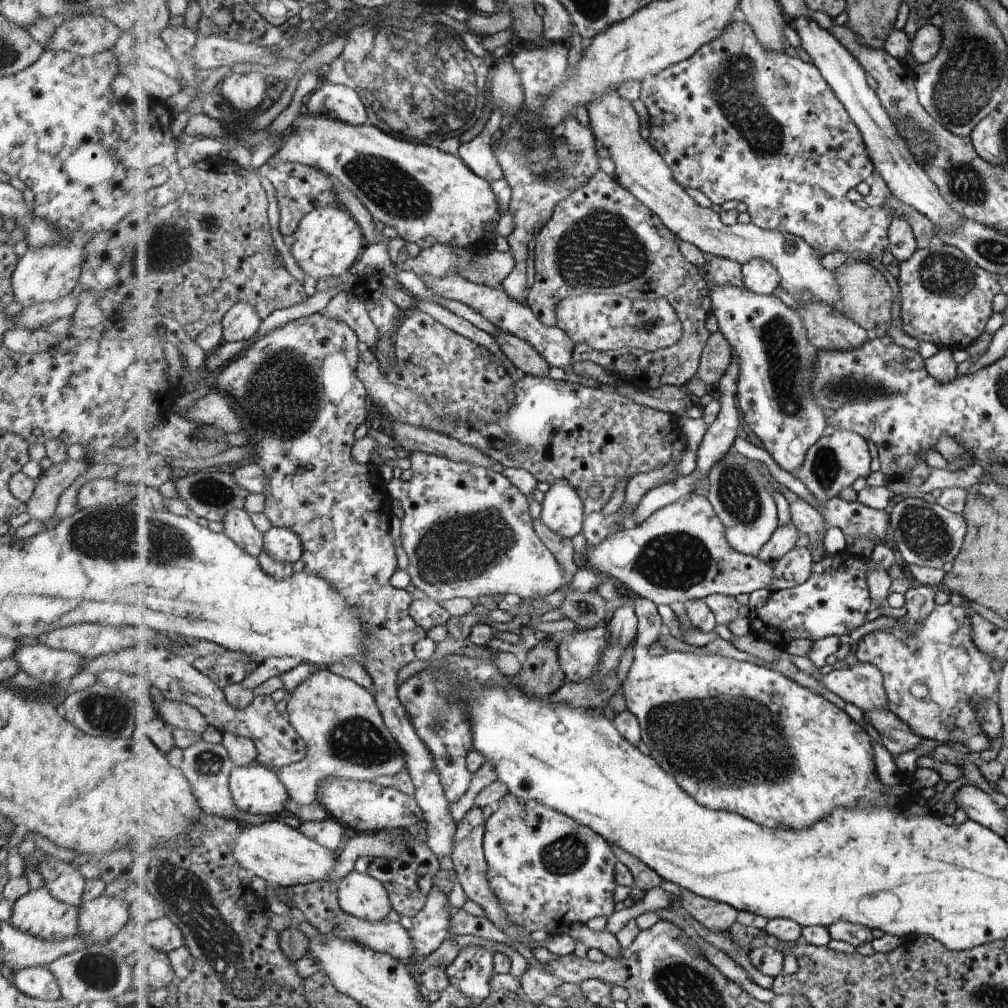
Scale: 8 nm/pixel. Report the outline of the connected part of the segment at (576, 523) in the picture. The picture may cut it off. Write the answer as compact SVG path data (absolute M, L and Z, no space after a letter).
M558 480L545 493L541 503L542 522L563 538L570 539L582 532L586 517L584 500L568 480Z

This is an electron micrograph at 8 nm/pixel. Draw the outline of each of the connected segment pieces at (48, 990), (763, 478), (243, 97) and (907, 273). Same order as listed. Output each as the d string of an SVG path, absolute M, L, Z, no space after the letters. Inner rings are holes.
M27 967L12 973L11 984L28 997L44 1001L61 998L57 981L47 967Z
M734 450L723 460L719 460L711 470L708 500L712 502L716 514L724 522L728 530L728 541L737 552L758 556L761 548L780 528L777 502L768 488L771 481L773 479L764 473L760 462L749 460Z
M262 72L233 73L220 81L220 93L235 110L251 112L266 96L267 80Z
M946 245L944 249L933 252L931 248L917 250L910 260L900 263L900 272L897 277L901 292L901 320L903 330L917 341L928 341L938 348L965 350L987 328L991 316L991 298L1001 292L999 278L982 270L969 256L966 256L958 247Z

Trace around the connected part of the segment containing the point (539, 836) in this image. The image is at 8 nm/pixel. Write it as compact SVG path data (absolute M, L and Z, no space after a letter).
M507 795L497 805L495 812L488 818L486 824L486 833L484 836L484 853L488 862L488 869L486 870L489 877L490 887L495 891L498 901L501 903L503 910L506 912L506 916L512 922L513 925L519 925L526 930L527 933L533 931L548 931L551 930L551 920L555 922L561 922L561 924L574 924L577 923L587 925L591 919L597 917L609 917L615 912L615 891L618 887L616 879L616 864L619 862L616 853L613 852L612 844L609 844L608 840L598 832L595 832L591 827L581 824L578 820L575 820L572 816L559 812L553 807L548 807L542 802L536 800L522 801L516 796Z

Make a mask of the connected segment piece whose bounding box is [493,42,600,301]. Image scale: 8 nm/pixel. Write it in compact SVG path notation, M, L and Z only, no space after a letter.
M569 42L547 43L533 49L522 48L511 61L522 76L525 100L516 125L504 132L493 146L497 160L501 163L504 179L511 185L512 199L509 212L513 216L514 228L507 236L509 250L515 260L512 271L503 280L501 287L511 298L521 301L527 287L527 248L535 232L543 228L553 216L557 205L580 190L597 172L597 137L591 126L583 126L575 115L567 115L555 128L542 129L541 115L548 106L553 92L561 89L569 78Z

